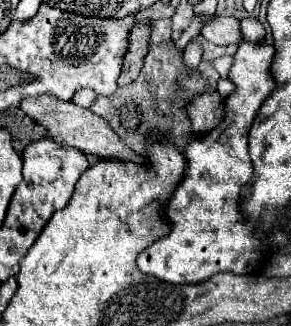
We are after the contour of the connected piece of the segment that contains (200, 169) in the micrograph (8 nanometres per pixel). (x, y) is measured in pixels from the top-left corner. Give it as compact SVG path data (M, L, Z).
M241 19L239 29L243 39L229 71L235 91L225 99L225 117L217 129L187 145L185 157L189 161L189 171L167 207L167 219L173 223L173 229L167 237L147 247L136 260L142 273L167 283L195 285L221 271L239 275L253 273L261 269L267 251L267 243L255 237L253 227L239 213L239 191L249 183L253 173L247 151L247 133L261 103L273 91L269 67L275 49L261 41L265 37L265 28L257 19Z

